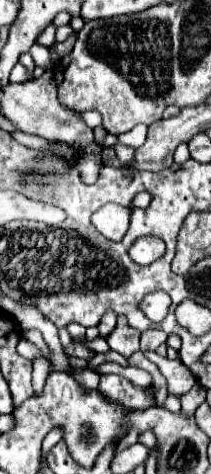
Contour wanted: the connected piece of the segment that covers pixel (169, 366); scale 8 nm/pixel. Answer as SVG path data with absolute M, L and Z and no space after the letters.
M151 352L151 356L147 356L147 358L151 362L155 362L159 366L159 372L167 378L167 392L169 394L183 396L195 384L193 374L187 370L187 366L181 360L163 358L157 352Z

